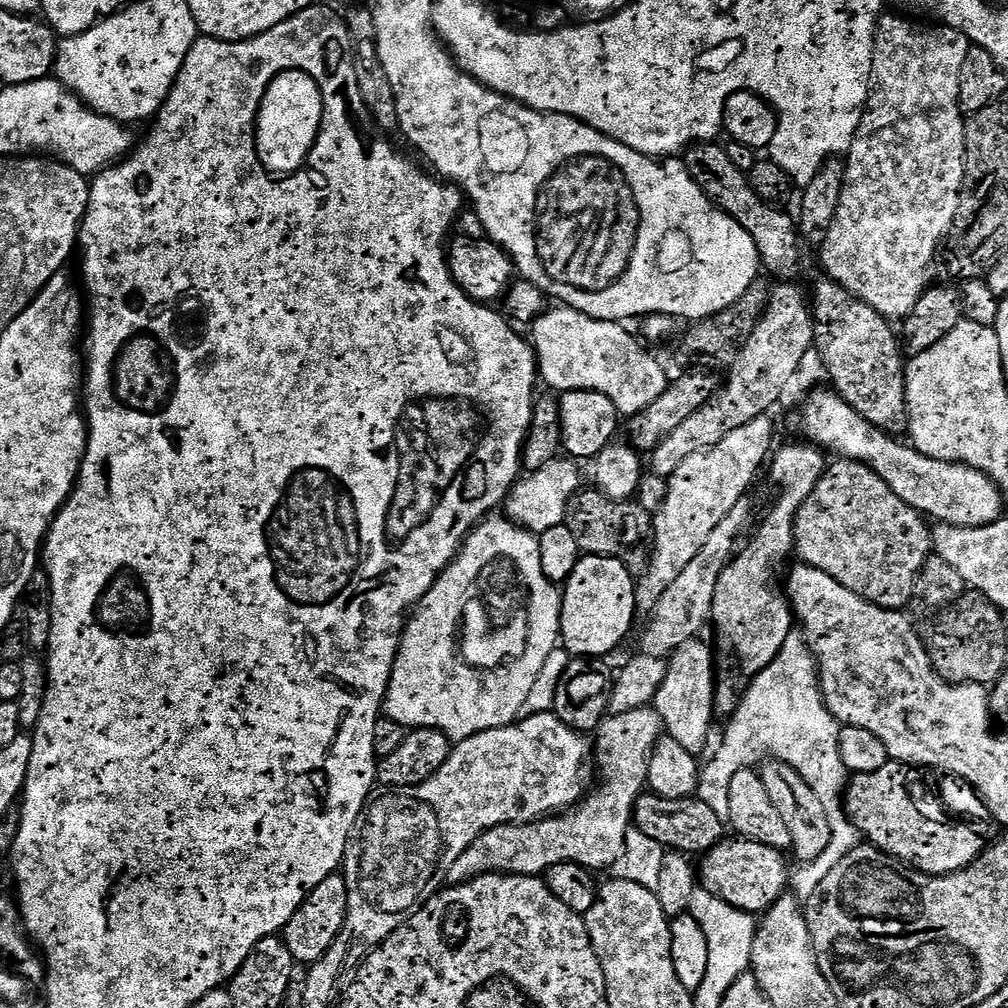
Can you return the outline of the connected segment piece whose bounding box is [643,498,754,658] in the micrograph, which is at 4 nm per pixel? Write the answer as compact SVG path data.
M748 498L740 500L738 506L734 506L734 510L730 510L730 514L722 518L722 522L718 522L718 527L710 533L706 546L698 550L690 566L682 570L682 575L675 582L670 582L670 586L666 586L666 594L658 598L658 606L650 614L649 620L652 621L644 632L643 651L647 655L669 657L678 646L682 646L682 642L697 639L703 633L700 631L703 630L704 624L706 628L712 618L714 590L718 587L718 578L722 578L722 570L726 570L734 555L732 543L740 535L743 537L753 527L754 519L752 520L750 501L751 499Z

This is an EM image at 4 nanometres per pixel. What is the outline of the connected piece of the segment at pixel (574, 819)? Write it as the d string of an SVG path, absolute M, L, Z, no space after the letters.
M655 707L626 710L626 714L609 714L597 726L594 733L594 764L604 768L604 776L608 781L600 789L589 791L579 804L559 813L530 820L526 824L503 824L486 830L459 856L458 862L450 866L447 883L455 886L466 884L475 876L485 876L488 872L506 872L514 876L543 877L550 866L558 866L562 862L574 862L585 866L605 864L611 866L621 857L626 848L626 832L633 827L632 811L636 808L636 799L644 795L646 789L640 782L648 782L650 760L658 746L661 736L665 735L664 723Z

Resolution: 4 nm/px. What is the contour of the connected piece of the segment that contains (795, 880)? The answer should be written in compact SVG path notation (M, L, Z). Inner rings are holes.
M793 630L790 638L786 638L786 646L778 650L778 658L766 666L756 676L751 677L750 683L743 691L740 697L740 704L736 707L736 713L727 721L728 729L724 732L724 741L720 744L720 749L716 753L713 751L707 757L706 763L700 770L700 787L698 789L698 798L718 814L725 822L730 818L730 782L734 779L734 774L743 768L755 769L761 762L770 760L781 760L786 762L802 778L806 778L806 786L818 794L822 806L826 810L826 818L830 822L830 846L822 850L818 858L801 863L800 869L795 869L794 875L790 880L790 888L796 899L800 902L807 902L814 898L818 886L822 886L822 880L846 854L850 854L854 849L860 847L862 837L860 831L848 821L848 815L844 813L842 797L846 791L846 785L850 779L850 773L844 767L842 754L840 753L840 721L830 714L830 710L824 701L824 691L820 687L820 669L816 667L816 657L808 648L808 642L799 631Z

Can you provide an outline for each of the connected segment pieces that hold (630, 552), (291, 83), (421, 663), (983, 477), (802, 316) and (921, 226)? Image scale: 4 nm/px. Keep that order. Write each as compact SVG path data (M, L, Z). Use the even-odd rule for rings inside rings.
M589 486L576 493L568 503L567 526L574 532L581 553L621 560L633 574L648 567L652 542L653 513L632 500L612 500L606 493Z
M312 72L284 74L270 88L266 102L262 102L262 118L258 121L258 158L272 170L290 170L300 164L304 150L308 150L314 132L324 130L324 88Z
M461 547L458 563L445 568L411 613L400 634L400 649L382 709L387 719L389 716L394 723L405 724L405 729L436 728L445 732L453 742L486 730L504 728L521 719L522 705L534 687L546 657L561 643L561 589L548 580L542 568L532 572L532 564L528 564L528 580L532 580L532 588L536 588L536 600L532 600L532 638L528 652L519 663L500 668L499 672L469 671L469 664L463 664L459 658L452 656L452 624L456 624L456 616L460 616L460 592L471 580L472 572L476 572L476 556L468 560L468 552ZM428 708L444 708L444 712L428 712Z
M835 391L816 392L804 404L804 409L800 412L800 428L804 431L803 439L816 445L821 450L827 450L837 457L845 460L857 460L860 464L865 464L867 468L872 468L906 502L915 512L931 518L933 521L942 524L953 524L963 528L977 528L994 523L1005 515L1004 500L1000 487L992 481L986 474L974 470L965 464L951 464L945 460L935 460L926 454L922 454L911 443L899 444L895 435L884 432L881 428L874 427L868 420L864 420L849 406L844 399Z
M780 282L777 288L771 289L768 297L768 309L764 311L764 317L758 322L754 334L746 342L742 354L738 354L738 362L734 362L730 371L727 373L728 381L719 385L718 391L702 410L690 414L682 426L677 426L661 444L650 453L651 471L657 472L660 476L670 477L690 454L698 454L702 450L712 448L726 434L734 434L738 426L746 426L746 422L754 422L754 418L771 413L772 407L784 396L784 391L792 384L792 379L796 376L796 371L800 368L800 363L808 356L808 351L813 351L816 343L816 324L812 320L812 310L810 307L810 296L806 291L803 292L796 282Z
M904 14L896 16L881 15L876 26L876 41L872 51L872 78L873 86L868 97L868 106L864 110L864 116L860 119L860 125L856 131L856 137L852 139L852 146L846 156L846 171L844 173L844 189L842 198L838 202L836 217L832 219L832 226L828 229L824 240L824 268L829 277L840 284L847 292L852 292L859 300L865 300L871 308L878 310L890 322L903 321L905 316L918 306L918 300L922 298L924 291L930 286L928 280L932 276L932 263L936 260L936 251L940 243L949 239L956 216L959 214L959 204L966 183L965 164L967 162L967 134L965 132L965 113L960 110L960 79L962 78L962 66L966 66L966 54L970 47L970 41L966 34L962 34L959 28L937 26L932 22L921 22L916 18L909 18Z

